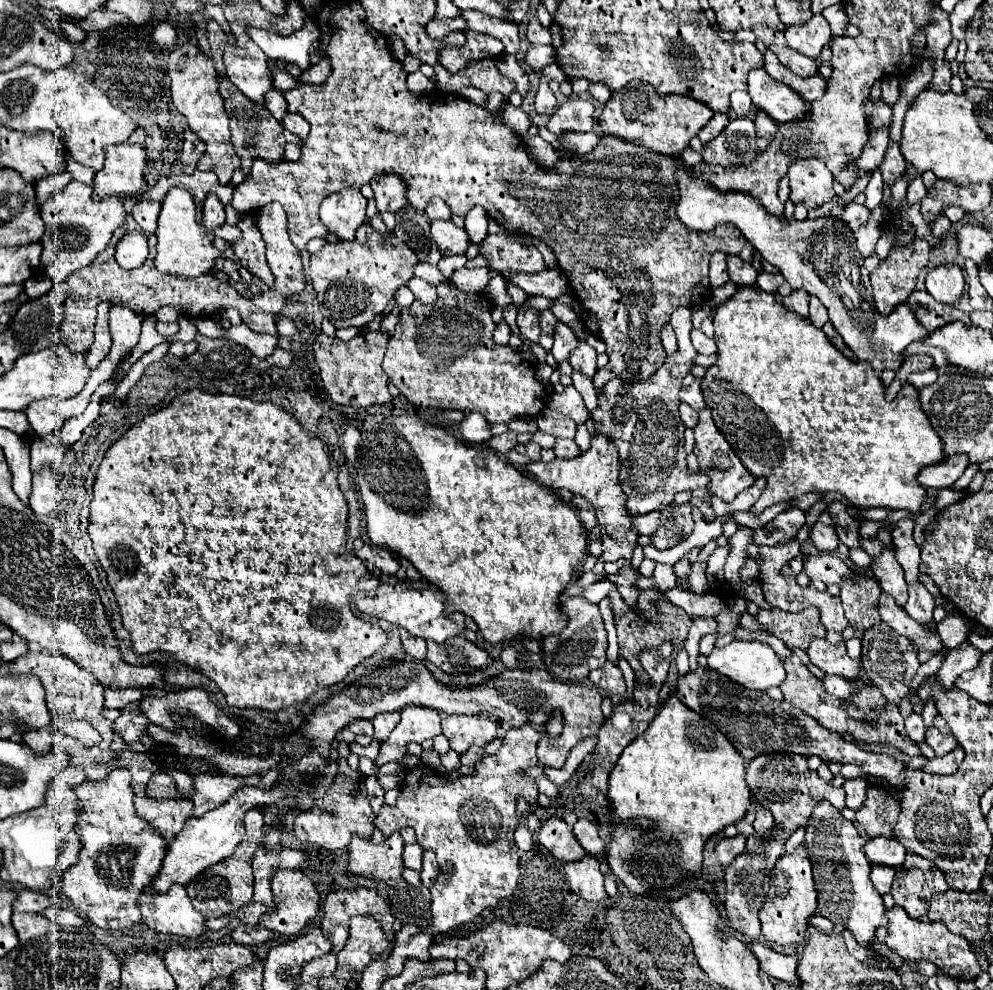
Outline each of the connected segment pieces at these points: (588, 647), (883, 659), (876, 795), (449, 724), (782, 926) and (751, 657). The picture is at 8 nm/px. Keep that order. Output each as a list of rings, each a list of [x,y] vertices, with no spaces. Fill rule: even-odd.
[[[583,596],[567,598],[563,602],[563,610],[569,616],[569,626],[559,636],[547,636],[545,642],[541,642],[541,648],[545,652],[545,664],[547,670],[553,672],[553,676],[569,682],[579,682],[589,674],[593,668],[601,668],[605,664],[605,650],[607,650],[607,632],[603,628],[603,618],[599,604],[587,602]]]
[[[881,622],[875,624],[873,628],[863,632],[863,654],[861,654],[861,664],[865,674],[871,678],[871,682],[883,692],[883,696],[891,702],[891,704],[899,704],[903,698],[909,696],[909,684],[915,678],[921,662],[917,658],[917,646],[901,636],[899,632],[895,632],[889,624]]]
[[[869,786],[863,806],[857,810],[857,822],[867,836],[893,836],[899,816],[899,802],[881,786]]]
[[[449,714],[443,718],[443,734],[447,736],[453,750],[463,754],[471,746],[483,746],[495,740],[495,726],[489,726],[489,718],[479,714]]]
[[[797,846],[791,854],[783,854],[773,866],[771,888],[759,910],[759,920],[763,934],[777,944],[793,944],[805,938],[805,928],[809,918],[817,910],[817,892],[811,876],[811,860],[805,846]]]
[[[731,642],[723,648],[713,648],[713,652],[707,656],[707,666],[749,690],[765,692],[767,688],[779,686],[785,680],[783,662],[777,658],[775,650],[763,642]]]

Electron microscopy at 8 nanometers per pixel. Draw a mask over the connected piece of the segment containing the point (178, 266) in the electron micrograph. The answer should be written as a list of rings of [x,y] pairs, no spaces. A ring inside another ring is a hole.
[[[171,188],[161,202],[159,212],[159,228],[157,228],[157,256],[155,268],[163,274],[177,274],[185,278],[197,278],[209,270],[213,270],[215,258],[219,258],[219,250],[213,246],[211,236],[197,224],[197,210],[189,190]]]

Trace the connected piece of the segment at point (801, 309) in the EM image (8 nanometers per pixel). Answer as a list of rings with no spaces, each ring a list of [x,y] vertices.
[[[795,290],[789,298],[783,298],[781,300],[783,306],[803,318],[809,318],[809,294],[807,292],[801,292],[801,290]]]

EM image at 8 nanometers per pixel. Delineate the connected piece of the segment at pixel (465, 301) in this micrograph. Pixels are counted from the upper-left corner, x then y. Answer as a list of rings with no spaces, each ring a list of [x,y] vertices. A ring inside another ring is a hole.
[[[451,282],[441,284],[441,286],[437,288],[437,296],[439,296],[439,298],[437,298],[435,304],[425,306],[425,304],[421,304],[421,302],[415,300],[409,308],[401,310],[399,322],[397,322],[397,326],[395,326],[393,336],[389,338],[387,354],[385,354],[385,358],[383,358],[383,372],[387,374],[389,382],[393,382],[393,384],[399,388],[399,392],[401,392],[411,404],[415,404],[415,406],[421,406],[421,408],[437,408],[437,410],[479,412],[479,414],[485,416],[485,420],[487,420],[489,424],[493,424],[493,422],[509,422],[511,418],[517,418],[517,416],[537,416],[537,414],[541,414],[543,408],[545,408],[545,404],[547,404],[547,390],[545,390],[545,386],[535,378],[535,368],[533,368],[525,358],[521,358],[511,346],[497,346],[497,344],[493,344],[493,336],[491,336],[491,334],[493,334],[493,330],[495,330],[495,322],[491,320],[491,302],[489,302],[483,294],[465,294],[465,292],[461,292],[459,288],[455,288]],[[429,318],[431,318],[431,330],[427,332],[425,324],[429,322]]]

